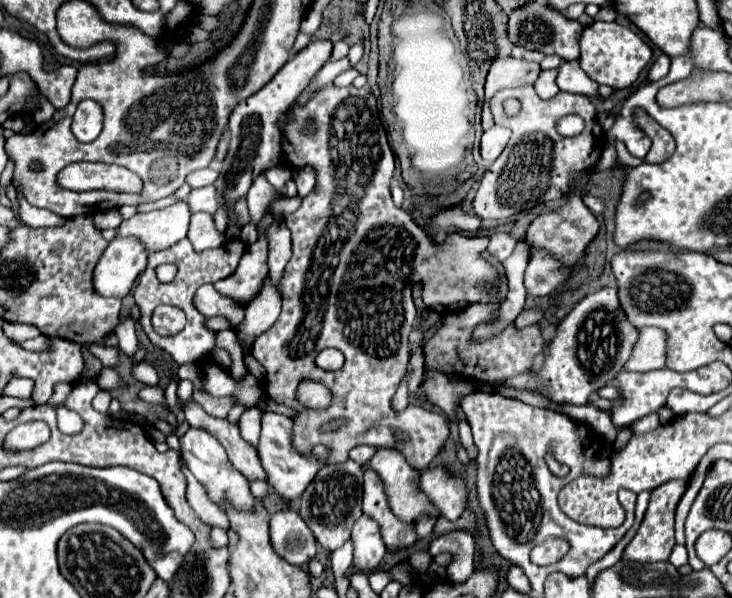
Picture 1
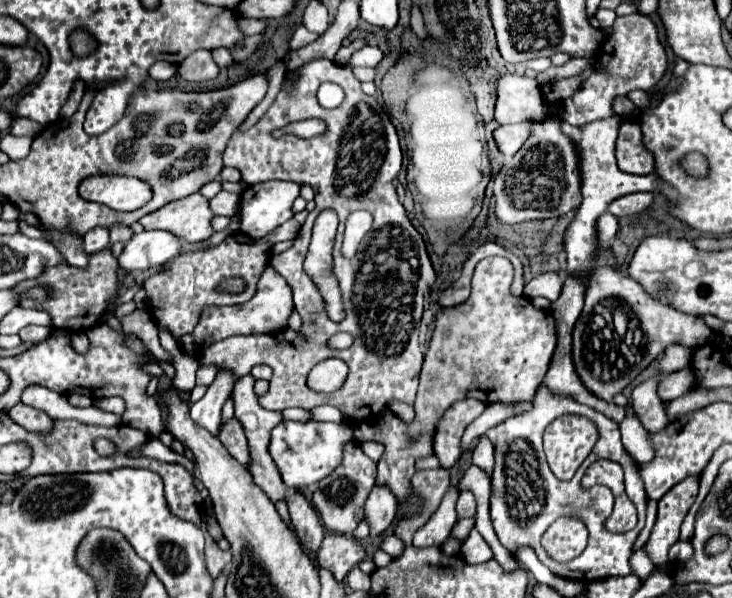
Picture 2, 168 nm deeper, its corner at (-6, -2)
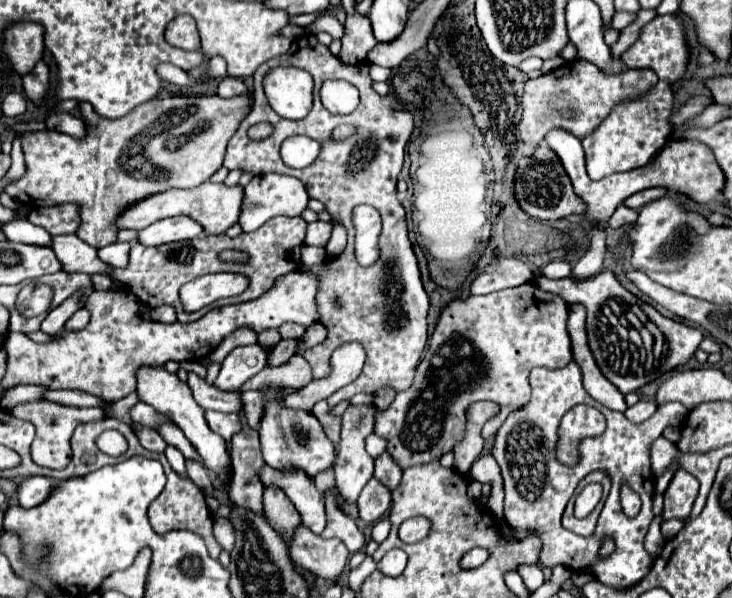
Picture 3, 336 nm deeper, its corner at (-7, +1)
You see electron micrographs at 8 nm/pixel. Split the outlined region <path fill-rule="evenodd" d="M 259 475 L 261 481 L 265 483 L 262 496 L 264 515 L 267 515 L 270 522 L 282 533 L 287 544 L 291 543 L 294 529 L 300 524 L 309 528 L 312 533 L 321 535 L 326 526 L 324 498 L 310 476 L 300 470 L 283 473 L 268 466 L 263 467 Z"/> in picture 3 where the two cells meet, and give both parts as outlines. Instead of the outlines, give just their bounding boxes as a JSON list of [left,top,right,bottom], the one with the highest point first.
[[259,466,326,535],[262,485,301,544]]

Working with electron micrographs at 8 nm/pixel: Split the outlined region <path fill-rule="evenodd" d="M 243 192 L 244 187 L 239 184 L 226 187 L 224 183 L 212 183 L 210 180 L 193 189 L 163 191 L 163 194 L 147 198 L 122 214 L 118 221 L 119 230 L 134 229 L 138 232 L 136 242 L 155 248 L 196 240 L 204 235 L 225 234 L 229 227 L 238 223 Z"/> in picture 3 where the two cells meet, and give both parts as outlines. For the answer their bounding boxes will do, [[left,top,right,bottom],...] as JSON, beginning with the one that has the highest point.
[[118,180,244,236],[136,217,204,248]]

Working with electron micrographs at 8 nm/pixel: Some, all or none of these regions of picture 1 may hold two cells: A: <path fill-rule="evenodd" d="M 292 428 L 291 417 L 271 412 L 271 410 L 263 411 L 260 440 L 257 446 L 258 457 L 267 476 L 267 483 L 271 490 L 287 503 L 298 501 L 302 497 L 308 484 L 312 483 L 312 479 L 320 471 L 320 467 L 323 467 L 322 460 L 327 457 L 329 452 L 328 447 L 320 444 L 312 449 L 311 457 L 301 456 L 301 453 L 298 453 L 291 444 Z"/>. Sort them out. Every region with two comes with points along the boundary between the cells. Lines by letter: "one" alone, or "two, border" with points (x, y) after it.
A: one

